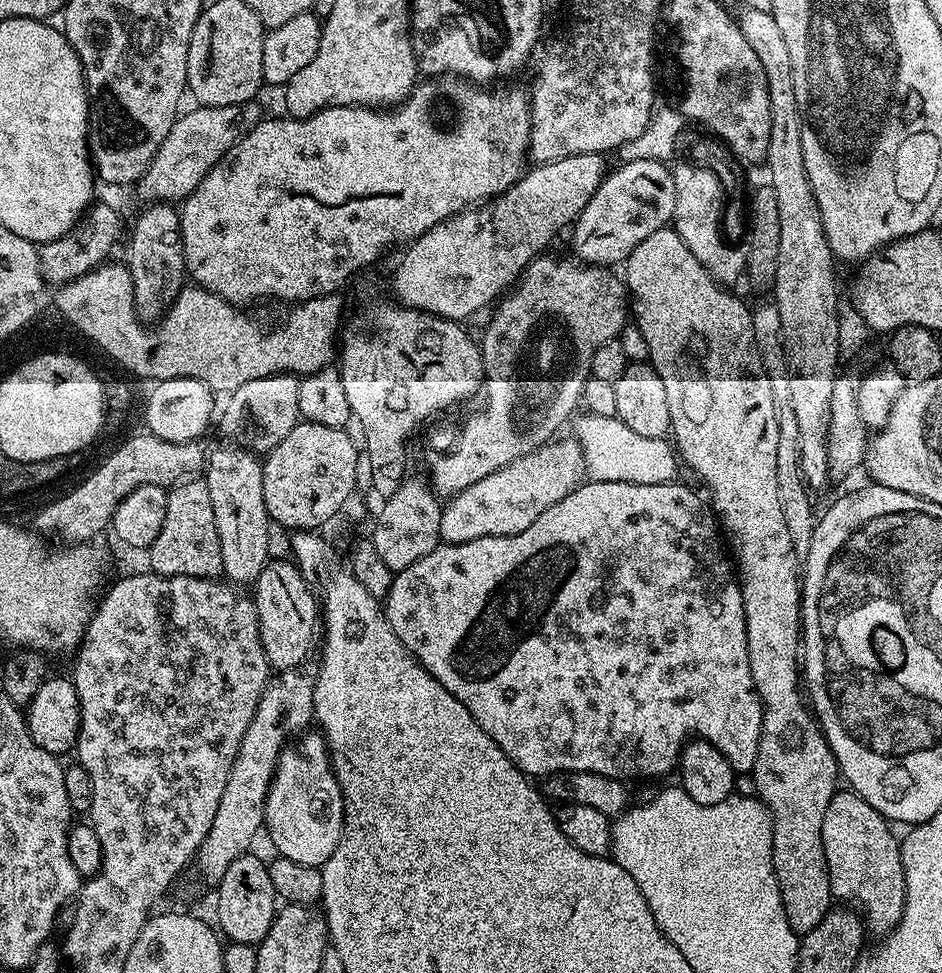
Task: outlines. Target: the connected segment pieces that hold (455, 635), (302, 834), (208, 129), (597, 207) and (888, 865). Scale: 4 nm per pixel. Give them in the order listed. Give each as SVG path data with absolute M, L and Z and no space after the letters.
M589 479L587 482L577 483L575 490L566 494L566 498L562 498L562 502L554 502L549 508L542 510L542 514L538 514L538 518L534 518L534 522L530 522L530 526L526 526L526 530L522 530L522 534L517 536L487 536L486 538L478 538L474 542L462 542L461 544L441 542L437 548L430 550L430 554L426 554L426 558L418 558L418 562L414 562L414 566L406 566L406 570L393 575L392 585L388 589L383 609L394 634L398 634L402 646L406 646L406 650L412 652L416 661L435 680L442 682L442 686L446 690L450 690L450 694L454 694L454 698L458 698L458 702L462 702L462 706L466 706L466 710L470 710L474 722L478 722L478 726L482 726L482 730L486 730L486 734L490 734L492 741L515 762L516 767L525 776L547 778L557 774L593 772L594 774L606 774L610 778L618 778L625 782L631 781L631 776L636 775L664 776L671 768L673 771L679 765L680 752L692 737L710 741L728 759L733 772L737 774L751 773L754 762L758 758L764 705L760 702L760 695L757 694L754 686L754 678L750 674L750 654L746 646L746 618L742 606L740 582L734 571L733 561L726 551L726 544L722 539L718 521L711 507L706 503L705 497L703 500L698 493L691 492L686 485L680 483L631 484L630 482L602 482L601 480Z
M308 730L297 740L300 741L296 748L285 747L280 753L280 761L276 763L276 773L266 798L264 828L279 855L290 858L290 862L302 862L302 866L320 868L330 858L330 854L334 854L340 835L344 832L344 795L332 772L332 758L328 754L328 742L324 739L324 733Z
M253 98L241 104L221 108L197 105L193 107L194 110L181 113L162 146L158 148L158 154L152 159L146 174L136 183L136 190L144 202L174 204L186 200L201 184L209 170L244 135L260 124L262 113L258 101L259 99Z
M630 160L605 175L594 198L586 202L571 225L575 259L585 264L616 266L650 234L665 227L676 209L676 191L672 169L662 160Z
M851 790L834 793L830 806L826 806L826 818L822 818L822 846L833 897L859 910L865 929L877 938L887 936L898 926L906 902L900 840L892 837L888 828L889 821L883 814Z

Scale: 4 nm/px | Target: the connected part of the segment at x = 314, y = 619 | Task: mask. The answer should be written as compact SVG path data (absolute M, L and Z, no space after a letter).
M273 559L262 570L262 574L254 585L254 603L258 622L260 623L260 637L264 657L268 659L269 669L276 672L291 672L299 669L300 664L308 656L312 648L312 639L318 636L318 596L312 593L313 585L305 580L295 563Z

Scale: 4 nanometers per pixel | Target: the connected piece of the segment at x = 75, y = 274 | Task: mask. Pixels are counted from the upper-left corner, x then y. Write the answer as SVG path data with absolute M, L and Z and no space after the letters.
M93 203L84 213L76 227L71 228L66 236L39 245L40 273L49 285L67 284L84 276L92 269L100 267L109 259L112 247L120 240L120 216L108 204Z

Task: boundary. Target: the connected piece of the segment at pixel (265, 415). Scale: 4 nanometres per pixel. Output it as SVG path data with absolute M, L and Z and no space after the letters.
M293 373L268 375L251 379L238 390L229 393L222 416L226 432L246 432L249 447L258 452L269 452L280 444L300 421L298 410L299 379Z

